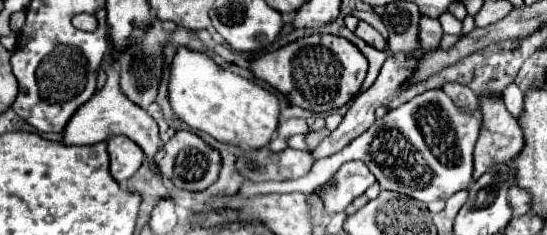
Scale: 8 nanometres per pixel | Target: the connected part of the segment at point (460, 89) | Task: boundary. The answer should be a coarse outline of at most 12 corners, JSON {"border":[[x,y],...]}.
{"border":[[458,82],[442,86],[464,110],[478,108],[478,96]]}

